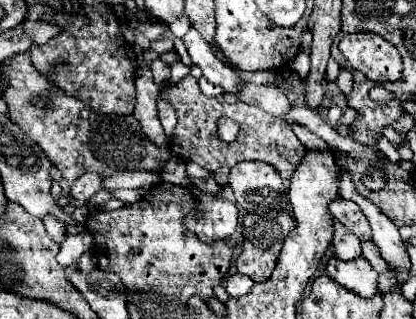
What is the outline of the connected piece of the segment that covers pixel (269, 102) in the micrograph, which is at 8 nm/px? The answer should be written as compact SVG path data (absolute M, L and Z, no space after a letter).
M243 83L243 91L239 95L249 105L261 107L269 115L277 119L285 119L285 115L293 109L285 93L281 93L277 87L267 87L267 85L253 85L253 83Z

